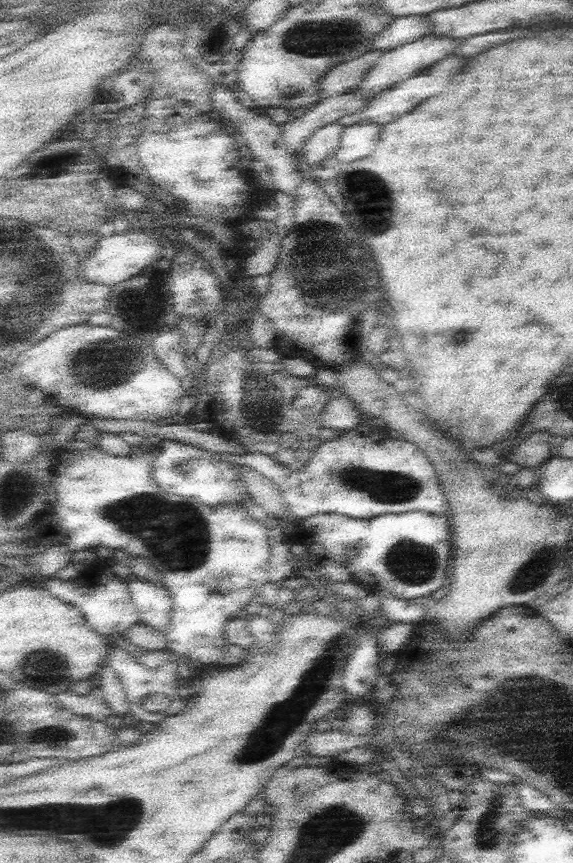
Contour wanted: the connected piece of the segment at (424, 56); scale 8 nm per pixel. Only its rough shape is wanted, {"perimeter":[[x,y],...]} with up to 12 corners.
{"perimeter":[[430,33],[386,50],[353,92],[374,97],[450,56],[462,39]]}

